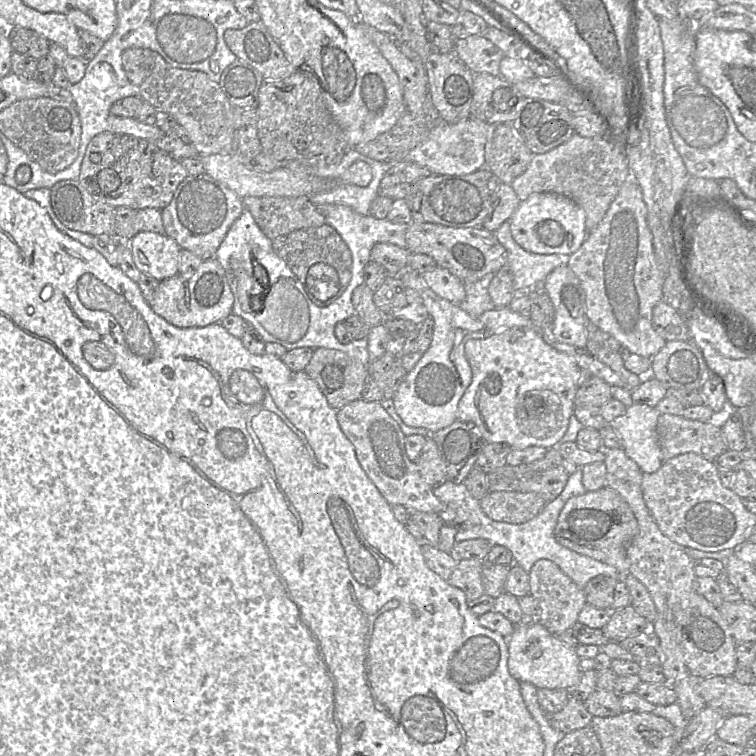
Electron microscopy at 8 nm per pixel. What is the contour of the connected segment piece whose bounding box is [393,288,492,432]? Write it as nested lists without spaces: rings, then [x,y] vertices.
[[[430,288],[422,291],[421,298],[434,321],[432,342],[417,365],[406,375],[393,402],[406,425],[437,432],[457,420],[459,401],[472,381],[465,343],[470,339],[488,338],[492,333],[477,317],[465,312],[458,304],[441,298]]]

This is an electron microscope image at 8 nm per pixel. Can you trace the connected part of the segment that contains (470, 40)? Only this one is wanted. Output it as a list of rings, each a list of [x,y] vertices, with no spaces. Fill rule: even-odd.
[[[484,35],[457,39],[454,54],[474,74],[500,76],[500,62],[504,54]]]

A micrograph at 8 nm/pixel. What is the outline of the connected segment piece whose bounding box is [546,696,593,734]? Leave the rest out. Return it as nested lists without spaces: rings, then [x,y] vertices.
[[[572,696],[560,711],[546,714],[550,725],[565,734],[589,726],[592,718],[583,701]]]

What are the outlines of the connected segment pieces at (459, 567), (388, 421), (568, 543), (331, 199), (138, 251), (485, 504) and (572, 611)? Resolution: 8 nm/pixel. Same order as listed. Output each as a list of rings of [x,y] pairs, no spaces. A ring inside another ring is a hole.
[[[472,559],[458,560],[447,582],[462,590],[469,601],[479,598],[484,594],[481,578],[483,563]]]
[[[362,399],[352,401],[337,411],[337,420],[341,430],[353,444],[360,466],[391,506],[402,505],[409,511],[436,514],[446,508],[446,505],[434,495],[433,488],[422,478],[417,464],[408,458],[405,448],[406,436],[382,407],[381,402],[367,402]]]
[[[604,487],[570,498],[562,508],[554,531],[555,539],[562,546],[615,567],[621,573],[621,580],[628,574],[627,546],[638,532],[637,519],[627,502],[613,489]]]
[[[373,159],[368,165],[372,169],[372,179],[368,185],[337,184],[330,190],[306,197],[312,203],[346,205],[360,215],[370,215],[371,203],[381,193],[380,182],[390,165]]]
[[[141,231],[130,239],[129,247],[141,273],[159,282],[178,274],[182,249],[166,234]]]
[[[489,492],[480,500],[484,513],[492,520],[509,524],[523,524],[537,516],[547,502],[528,492]]]
[[[541,559],[534,563],[528,573],[530,595],[540,606],[538,622],[554,635],[569,633],[578,622],[578,615],[586,605],[584,589],[573,582],[555,563]]]

